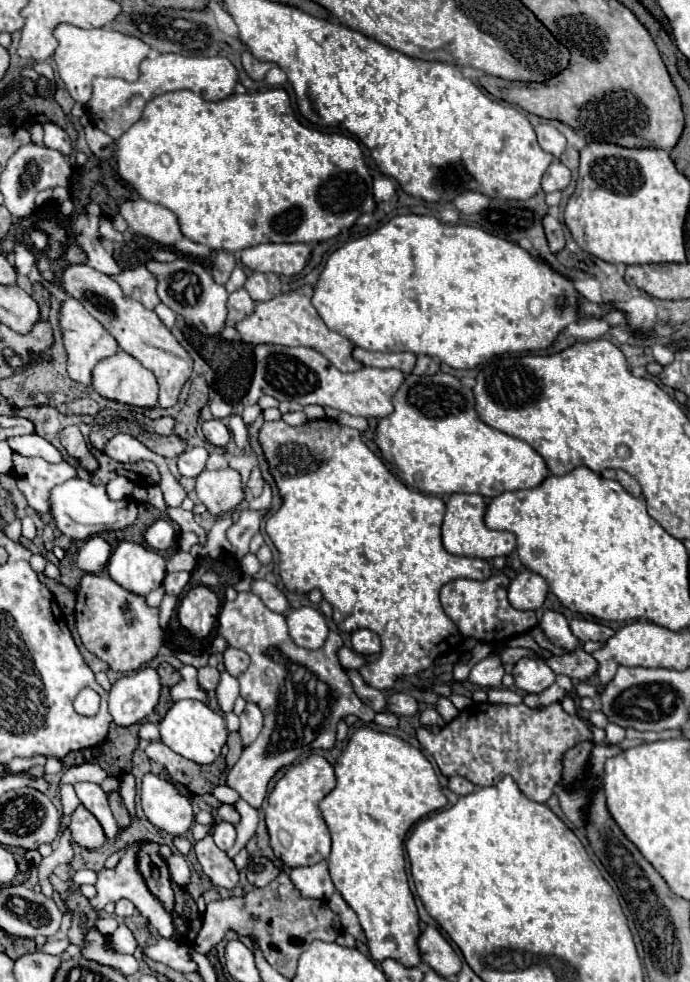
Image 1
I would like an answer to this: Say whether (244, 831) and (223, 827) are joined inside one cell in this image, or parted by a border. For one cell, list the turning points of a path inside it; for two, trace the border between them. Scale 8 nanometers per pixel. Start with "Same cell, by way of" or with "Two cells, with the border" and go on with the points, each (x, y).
Two cells, with the border (227, 852), (236, 843), (236, 826)

